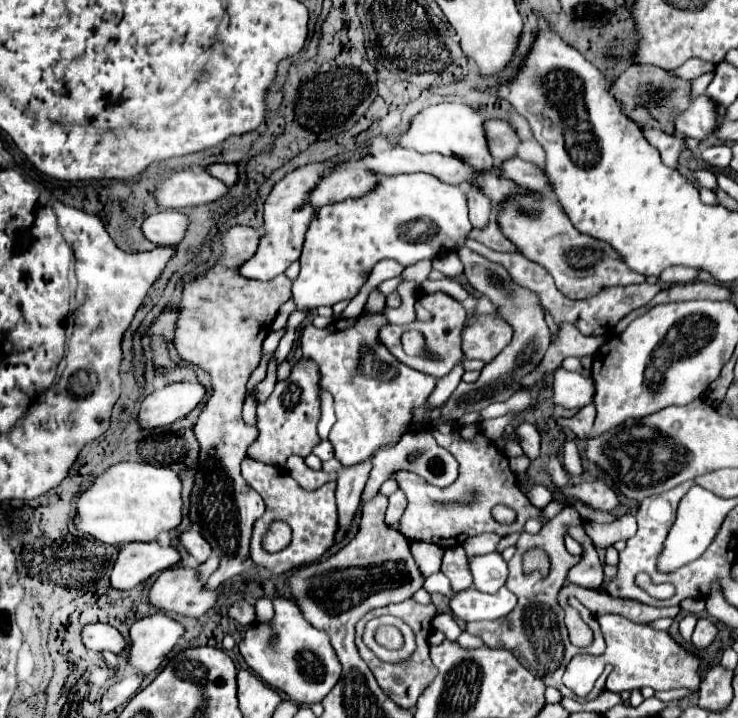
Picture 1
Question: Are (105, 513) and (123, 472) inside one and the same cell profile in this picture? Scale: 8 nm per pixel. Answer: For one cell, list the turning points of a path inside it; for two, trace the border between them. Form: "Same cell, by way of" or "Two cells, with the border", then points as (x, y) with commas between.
Same cell, by way of (122, 494)

